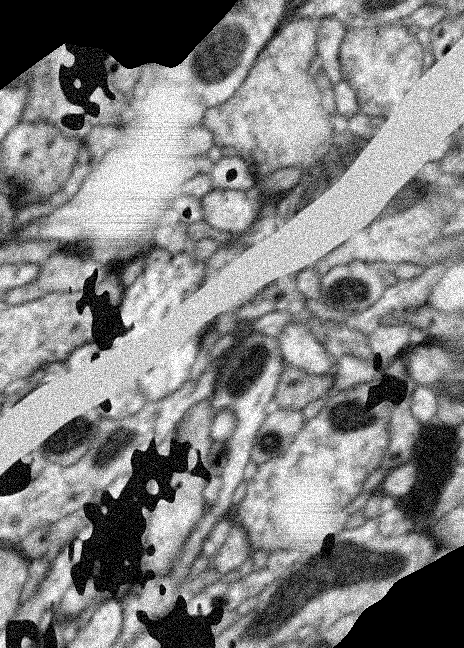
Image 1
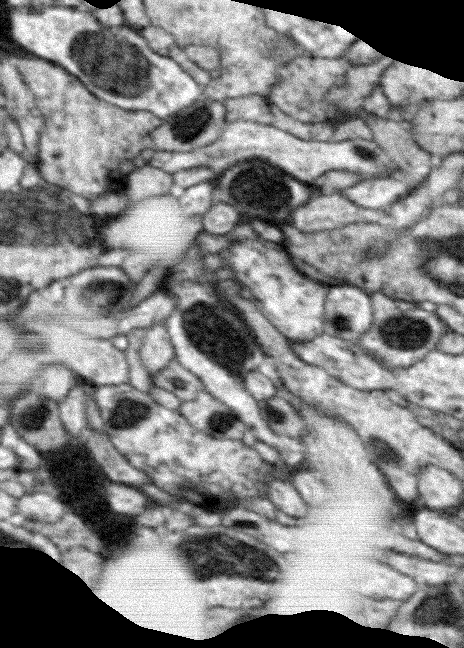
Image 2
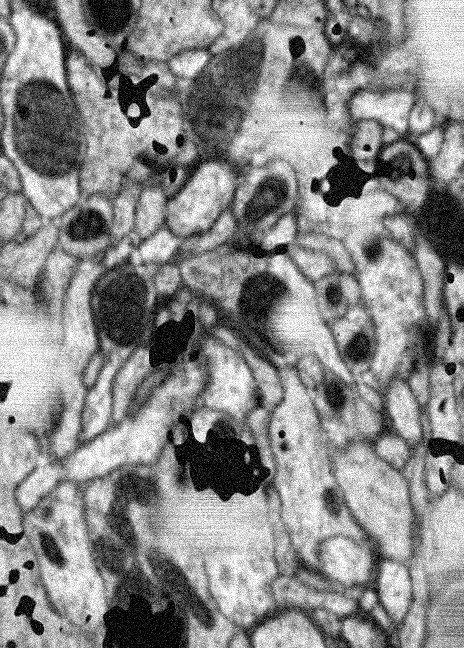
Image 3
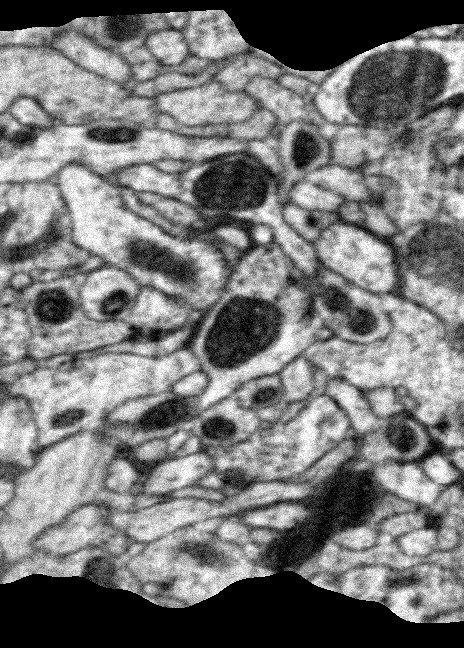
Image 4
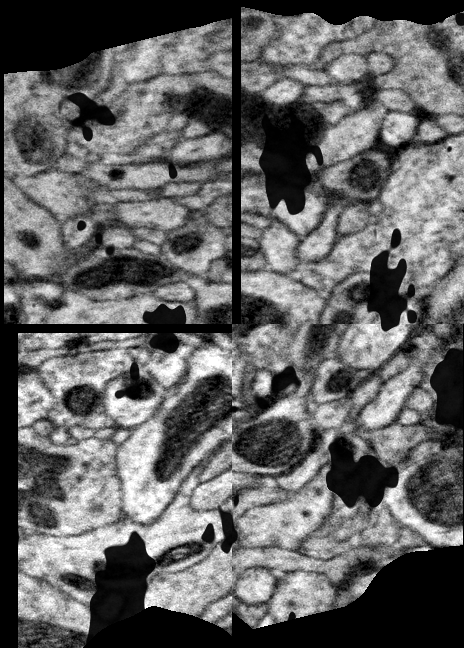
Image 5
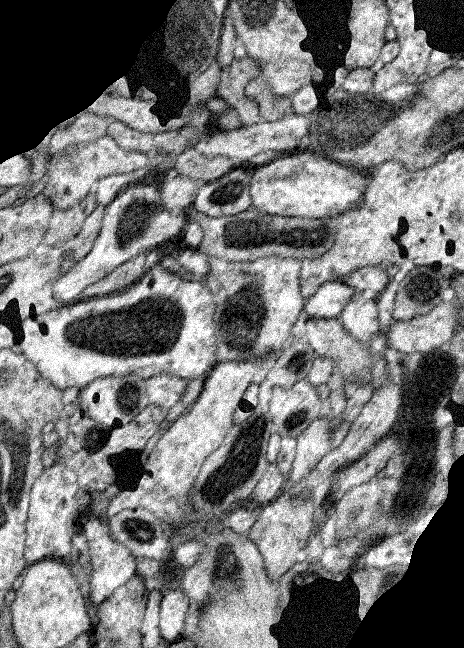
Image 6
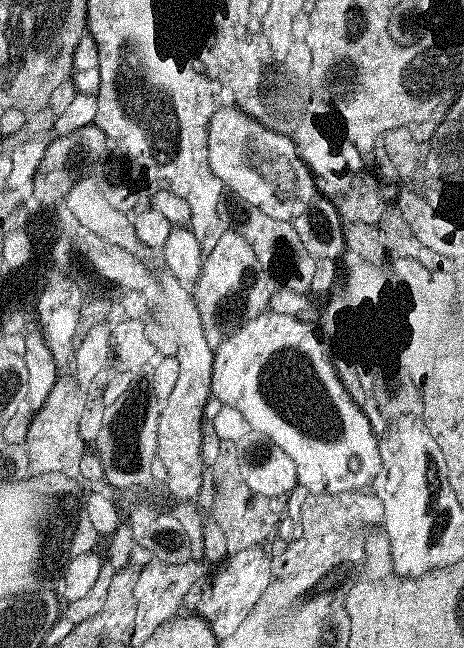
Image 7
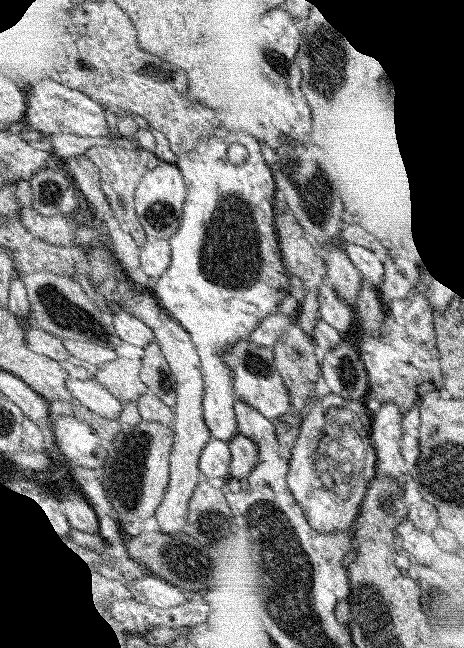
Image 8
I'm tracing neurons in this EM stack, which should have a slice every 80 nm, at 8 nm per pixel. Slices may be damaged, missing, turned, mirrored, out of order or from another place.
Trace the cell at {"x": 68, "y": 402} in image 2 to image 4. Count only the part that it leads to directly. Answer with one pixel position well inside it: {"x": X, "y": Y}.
{"x": 360, "y": 418}

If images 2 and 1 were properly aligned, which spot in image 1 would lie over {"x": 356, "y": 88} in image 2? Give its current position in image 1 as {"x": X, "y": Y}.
{"x": 1, "y": 166}

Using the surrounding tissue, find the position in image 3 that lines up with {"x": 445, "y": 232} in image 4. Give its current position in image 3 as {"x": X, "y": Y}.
{"x": 196, "y": 100}

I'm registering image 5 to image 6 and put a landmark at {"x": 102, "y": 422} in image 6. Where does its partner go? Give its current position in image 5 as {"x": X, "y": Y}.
{"x": 100, "y": 399}

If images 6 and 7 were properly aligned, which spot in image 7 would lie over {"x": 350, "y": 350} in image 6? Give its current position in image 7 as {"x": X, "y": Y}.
{"x": 126, "y": 263}

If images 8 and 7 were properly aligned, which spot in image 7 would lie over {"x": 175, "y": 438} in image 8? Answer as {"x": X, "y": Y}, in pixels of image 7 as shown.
{"x": 138, "y": 268}

